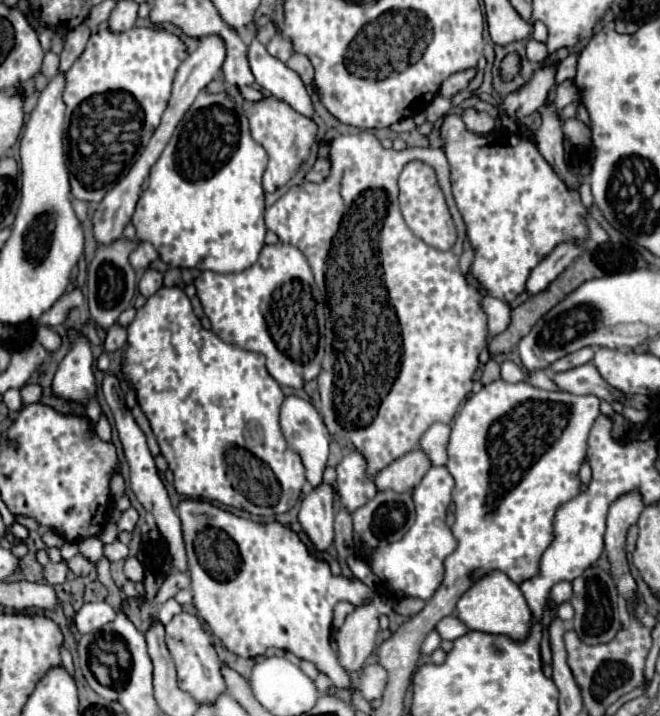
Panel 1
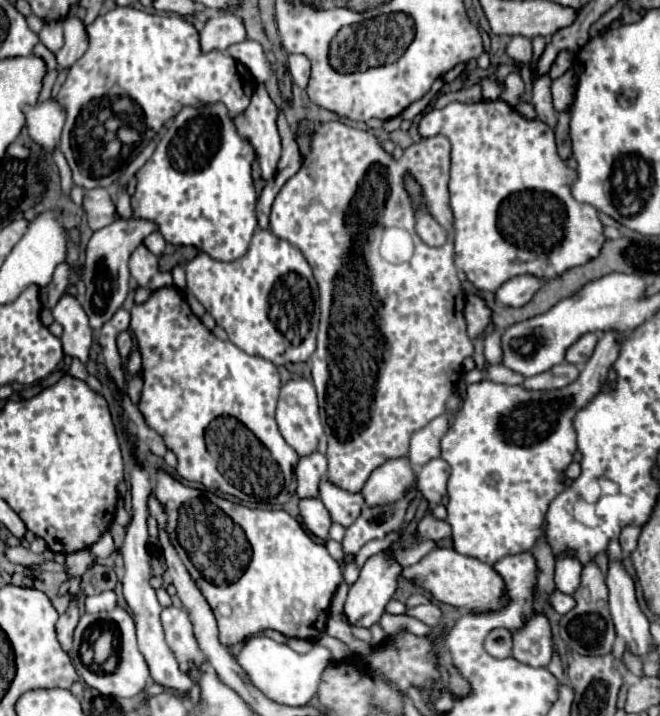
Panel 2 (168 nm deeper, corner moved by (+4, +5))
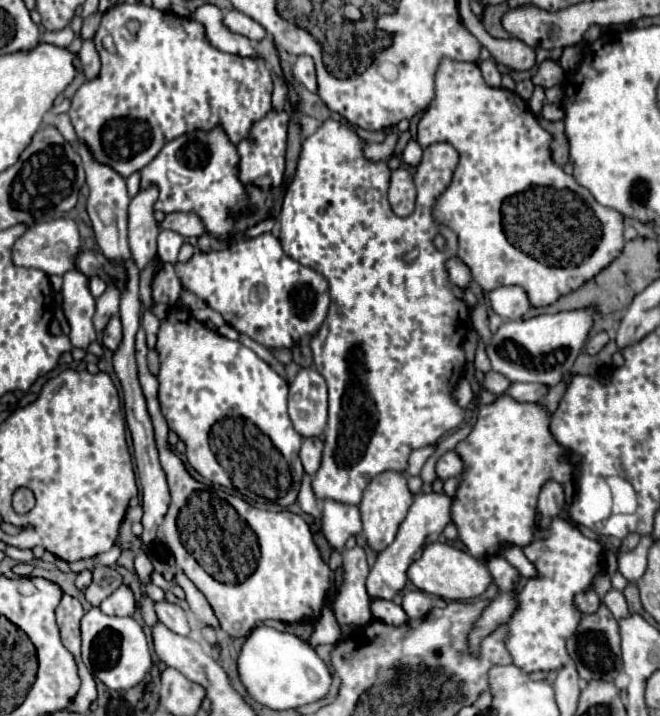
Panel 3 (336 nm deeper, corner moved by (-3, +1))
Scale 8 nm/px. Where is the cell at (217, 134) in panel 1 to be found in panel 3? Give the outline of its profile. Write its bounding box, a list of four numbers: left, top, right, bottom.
[141,126,249,246]

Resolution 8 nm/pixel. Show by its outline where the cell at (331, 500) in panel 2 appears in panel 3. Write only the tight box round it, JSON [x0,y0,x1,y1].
[323,500,363,550]

